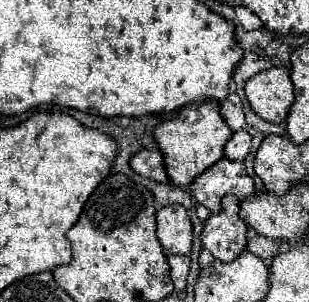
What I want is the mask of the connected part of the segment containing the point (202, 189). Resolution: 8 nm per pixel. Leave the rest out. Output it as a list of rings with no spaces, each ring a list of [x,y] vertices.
[[[222,160],[216,162],[212,168],[202,172],[190,186],[192,196],[198,204],[206,206],[212,214],[220,212],[222,198],[226,194],[234,194],[238,198],[254,194],[254,180],[246,174],[242,162]]]

